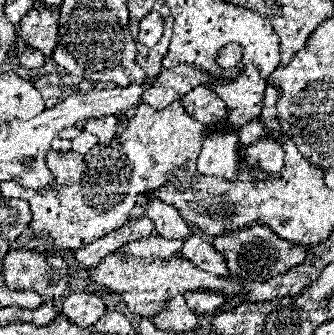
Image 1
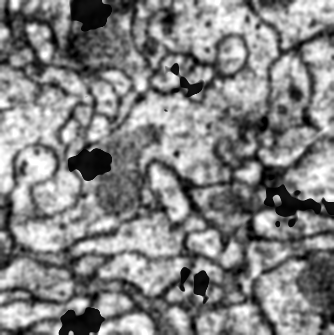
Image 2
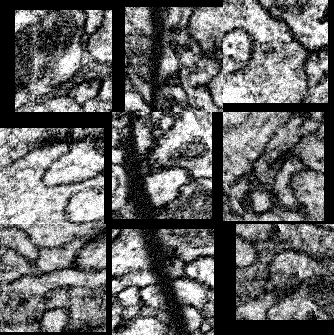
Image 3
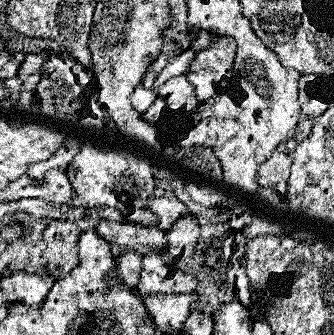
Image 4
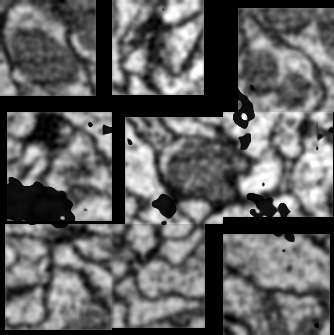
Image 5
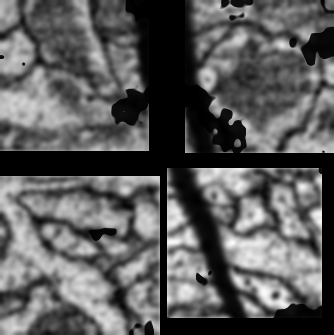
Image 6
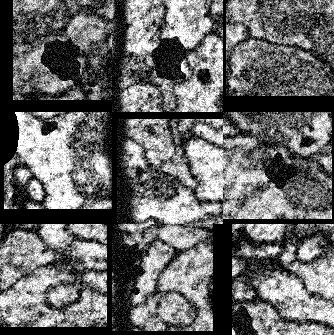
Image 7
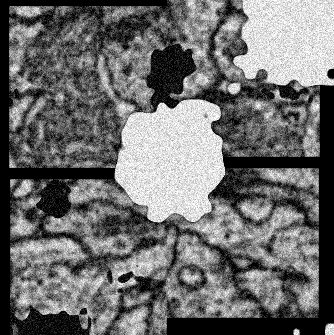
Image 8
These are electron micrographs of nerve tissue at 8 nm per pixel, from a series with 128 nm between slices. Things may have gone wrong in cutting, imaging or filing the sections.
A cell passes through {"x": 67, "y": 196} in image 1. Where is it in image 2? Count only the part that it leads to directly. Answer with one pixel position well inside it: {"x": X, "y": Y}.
{"x": 182, "y": 134}

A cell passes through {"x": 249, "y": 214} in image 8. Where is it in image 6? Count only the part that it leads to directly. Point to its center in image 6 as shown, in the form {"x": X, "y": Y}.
{"x": 255, "y": 216}

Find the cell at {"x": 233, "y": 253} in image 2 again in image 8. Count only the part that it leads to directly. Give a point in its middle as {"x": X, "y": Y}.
{"x": 105, "y": 231}

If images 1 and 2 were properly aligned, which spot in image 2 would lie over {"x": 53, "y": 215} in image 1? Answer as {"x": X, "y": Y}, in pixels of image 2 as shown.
{"x": 65, "y": 211}

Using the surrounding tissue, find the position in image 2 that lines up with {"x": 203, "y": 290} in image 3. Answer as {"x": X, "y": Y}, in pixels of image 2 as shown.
{"x": 191, "y": 252}

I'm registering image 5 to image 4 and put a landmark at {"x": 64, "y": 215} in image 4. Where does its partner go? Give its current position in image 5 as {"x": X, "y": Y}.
{"x": 48, "y": 243}

